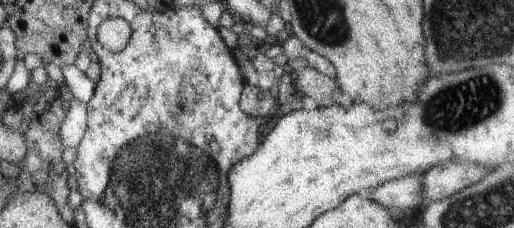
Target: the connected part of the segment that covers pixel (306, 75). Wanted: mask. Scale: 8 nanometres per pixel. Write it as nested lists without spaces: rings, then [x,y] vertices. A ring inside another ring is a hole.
[[[307,66],[298,74],[296,84],[303,96],[308,96],[319,105],[338,104],[333,98],[335,92],[341,91],[337,78],[329,78],[329,76],[321,74],[318,70]]]

